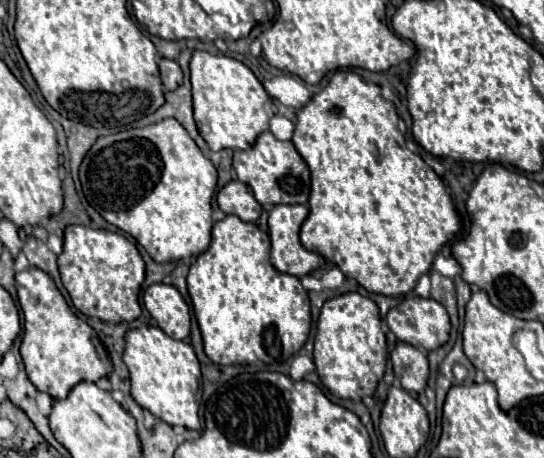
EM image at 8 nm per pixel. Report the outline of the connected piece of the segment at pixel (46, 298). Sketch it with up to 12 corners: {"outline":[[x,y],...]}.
{"outline":[[16,272],[30,382],[64,400],[112,374],[46,272]]}

